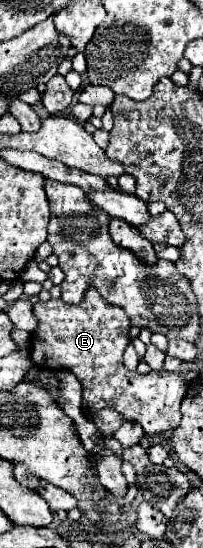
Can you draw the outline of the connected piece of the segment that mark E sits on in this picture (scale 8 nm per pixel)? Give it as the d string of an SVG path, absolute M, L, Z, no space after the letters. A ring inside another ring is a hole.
M89 287L79 305L65 303L63 299L39 301L35 315L39 329L33 333L33 363L47 371L71 371L83 385L83 399L91 399L83 407L89 419L95 417L95 411L109 407L127 421L141 423L147 435L171 431L181 423L179 405L185 397L185 381L165 369L147 375L125 369L121 355L129 345L129 315L121 307L109 305L97 289Z

